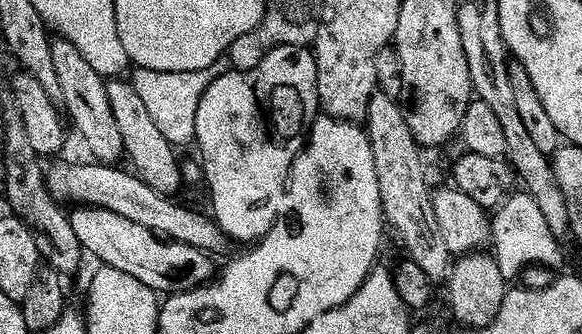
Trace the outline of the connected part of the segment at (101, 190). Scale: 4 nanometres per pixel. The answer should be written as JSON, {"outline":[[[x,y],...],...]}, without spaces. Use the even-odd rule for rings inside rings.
{"outline":[[[97,160],[90,162],[54,162],[45,167],[46,191],[59,203],[77,204],[80,206],[99,206],[108,212],[116,212],[116,216],[124,216],[127,220],[136,220],[136,224],[144,224],[154,234],[165,236],[172,242],[183,242],[203,252],[215,252],[224,243],[224,235],[214,223],[209,213],[201,214],[198,210],[189,210],[186,206],[180,206],[165,194],[158,194],[144,180],[140,180],[137,174],[118,164],[103,164]]]}

